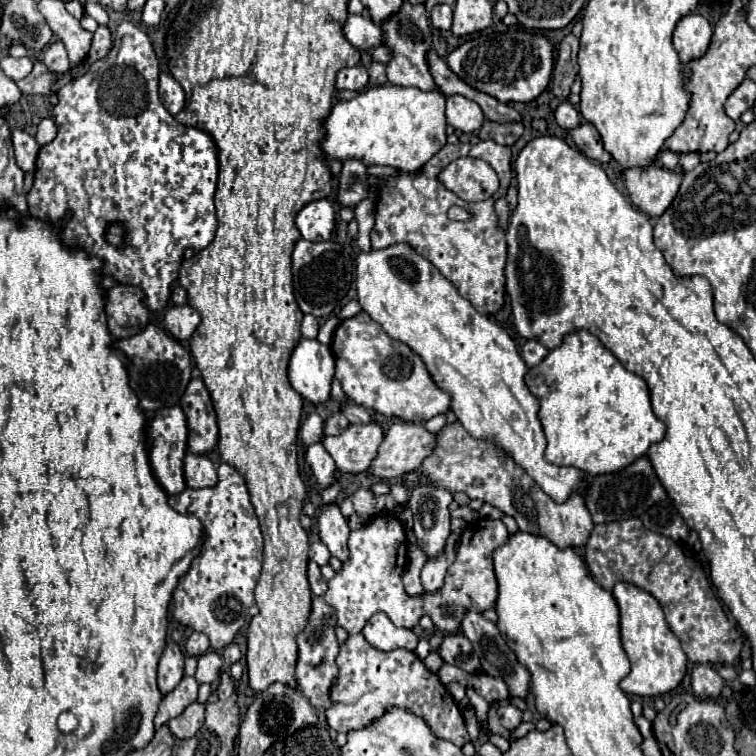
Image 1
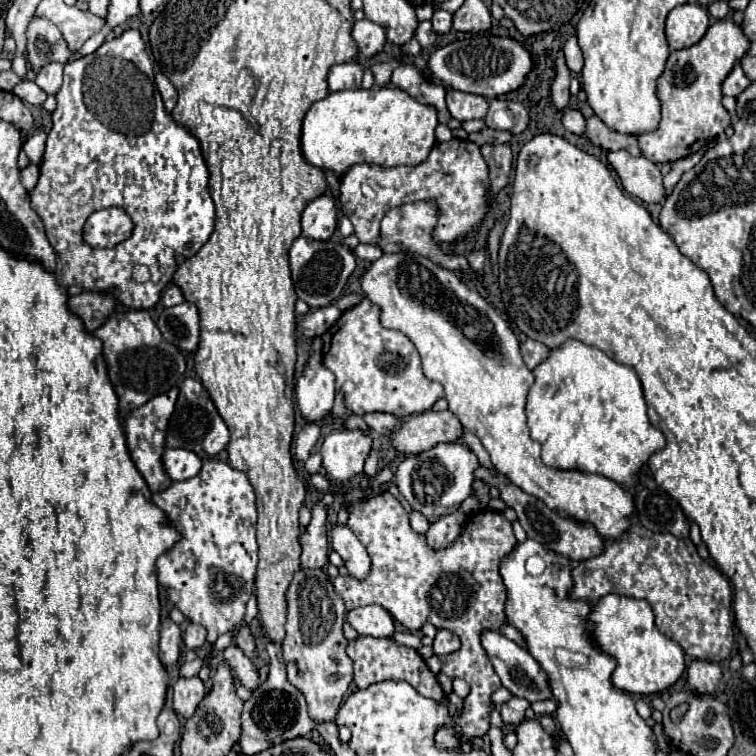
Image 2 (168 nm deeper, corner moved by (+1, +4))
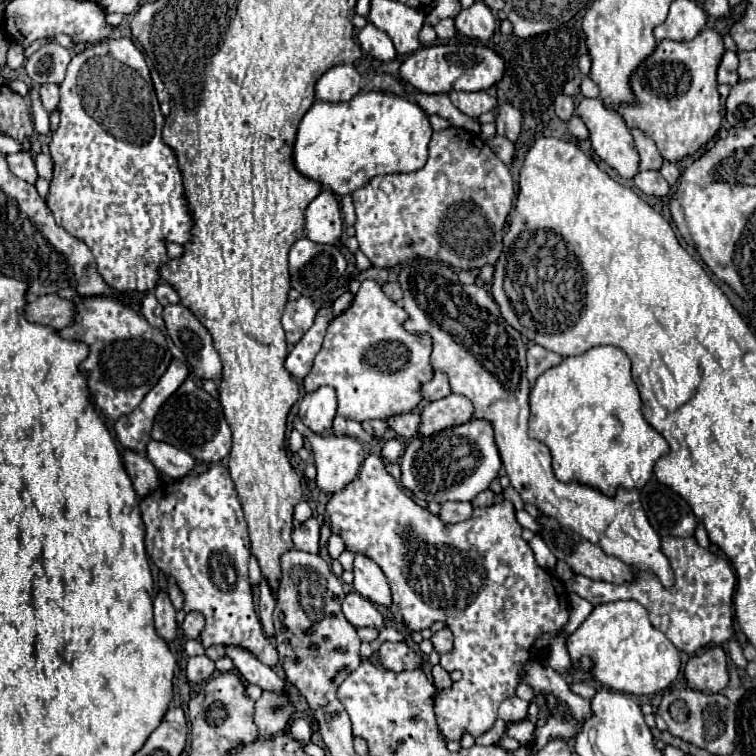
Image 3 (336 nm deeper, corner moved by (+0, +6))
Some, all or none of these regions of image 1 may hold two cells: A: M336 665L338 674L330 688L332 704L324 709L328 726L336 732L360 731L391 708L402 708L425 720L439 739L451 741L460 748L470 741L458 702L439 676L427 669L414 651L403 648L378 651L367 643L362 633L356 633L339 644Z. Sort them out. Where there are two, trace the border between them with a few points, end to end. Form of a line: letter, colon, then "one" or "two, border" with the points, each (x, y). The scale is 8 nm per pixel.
A: one

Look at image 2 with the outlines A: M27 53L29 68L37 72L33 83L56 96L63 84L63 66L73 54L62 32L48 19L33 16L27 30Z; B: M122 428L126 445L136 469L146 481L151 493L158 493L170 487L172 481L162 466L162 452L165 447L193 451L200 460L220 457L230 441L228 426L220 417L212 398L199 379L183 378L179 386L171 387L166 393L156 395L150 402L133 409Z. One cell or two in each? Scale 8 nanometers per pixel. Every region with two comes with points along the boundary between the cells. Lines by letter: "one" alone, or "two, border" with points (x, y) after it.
A: two, border (63, 65), (59, 62), (50, 62), (36, 71)
B: two, border (179, 386), (174, 407), (165, 429), (165, 446)

